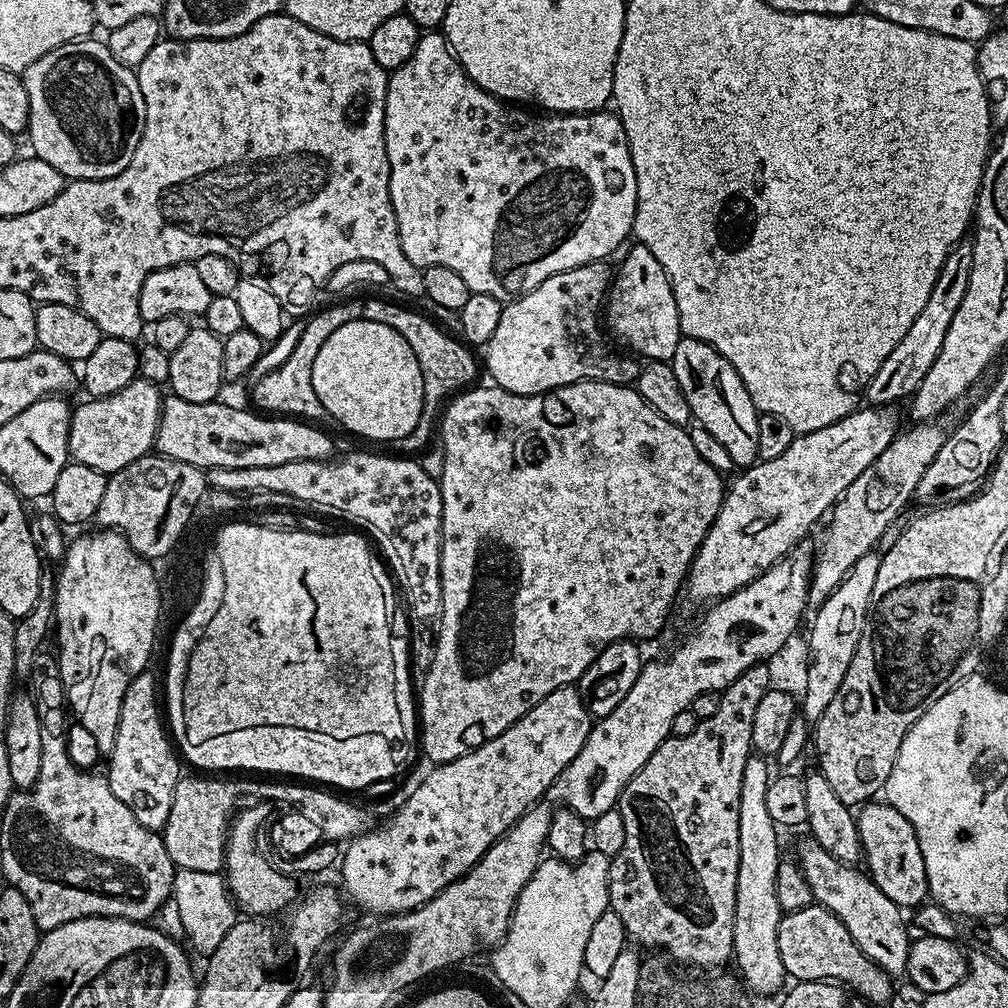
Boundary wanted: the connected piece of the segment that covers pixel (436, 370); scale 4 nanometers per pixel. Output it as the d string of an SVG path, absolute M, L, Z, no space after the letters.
M404 306L404 335L402 338L406 338L406 346L414 350L414 358L418 358L418 366L422 370L424 405L422 414L418 418L418 426L414 426L414 430L403 436L398 442L398 448L401 448L399 451L404 454L416 454L429 447L428 439L431 436L433 439L434 429L438 424L438 413L442 405L453 394L467 389L475 381L472 379L476 376L476 360L472 357L473 349L457 339L455 335L454 337L447 336L434 321L424 317L423 311L416 310L412 316L408 316L411 309L411 307Z

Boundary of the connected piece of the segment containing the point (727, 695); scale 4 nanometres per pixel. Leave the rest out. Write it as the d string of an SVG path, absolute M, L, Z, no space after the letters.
M759 667L747 668L738 679L723 689L720 704L716 713L706 720L697 723L696 728L685 736L671 735L650 754L646 766L630 778L630 782L622 790L618 801L618 810L622 814L622 822L626 822L626 842L620 853L611 861L608 870L608 902L611 911L618 914L625 933L632 936L644 947L644 950L659 950L668 953L677 965L693 964L696 968L719 969L719 964L729 962L733 955L732 927L734 926L734 906L736 905L736 887L738 886L738 870L740 869L740 843L738 842L738 810L740 809L740 791L742 790L742 774L753 747L751 726L754 712L765 694L770 689L768 673Z

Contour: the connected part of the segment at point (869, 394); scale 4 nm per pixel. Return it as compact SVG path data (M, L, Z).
M961 242L952 245L950 254L942 262L942 270L938 274L938 282L934 282L934 290L930 290L930 298L926 298L926 306L918 318L906 330L902 342L886 354L886 362L878 366L878 370L866 385L866 400L869 405L896 404L900 400L907 401L915 393L916 387L930 374L930 366L934 366L934 358L942 350L942 342L946 342L946 330L950 330L950 322L954 322L954 314L958 306L962 306L962 297L966 295L966 282L970 282L970 266L972 265L971 243Z

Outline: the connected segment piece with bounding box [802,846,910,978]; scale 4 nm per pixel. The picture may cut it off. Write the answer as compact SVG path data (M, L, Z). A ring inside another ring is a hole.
M811 847L804 852L802 875L808 882L813 901L829 908L842 921L869 960L883 968L889 976L899 977L899 972L901 975L907 969L910 947L910 928L900 905L886 898L886 894L882 894L882 890L878 890L878 886L863 871L855 872L855 867L841 864L822 847Z

